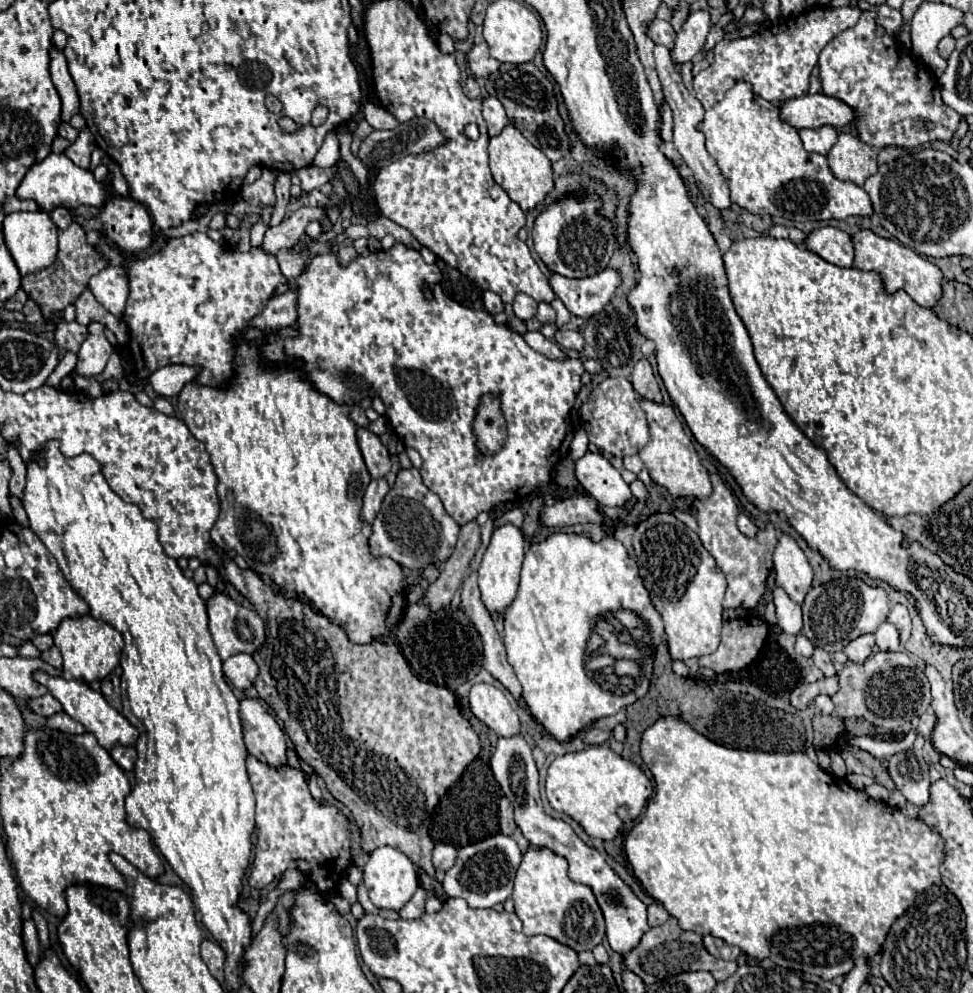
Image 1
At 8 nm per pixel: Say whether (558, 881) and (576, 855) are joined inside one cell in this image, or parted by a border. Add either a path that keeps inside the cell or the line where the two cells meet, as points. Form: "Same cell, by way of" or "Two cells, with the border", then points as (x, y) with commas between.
Two cells, with the border (529, 846), (550, 849), (555, 855), (563, 857), (568, 863), (569, 879), (591, 888), (606, 923), (606, 937)

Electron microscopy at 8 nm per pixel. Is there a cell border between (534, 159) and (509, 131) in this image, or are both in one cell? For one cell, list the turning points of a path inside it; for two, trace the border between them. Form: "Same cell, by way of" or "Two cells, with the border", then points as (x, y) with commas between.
Same cell, by way of (535, 157)

